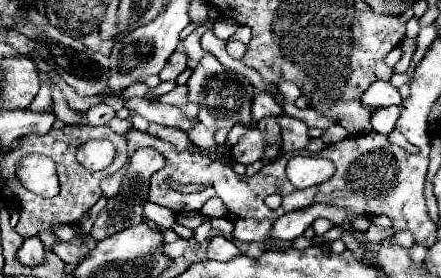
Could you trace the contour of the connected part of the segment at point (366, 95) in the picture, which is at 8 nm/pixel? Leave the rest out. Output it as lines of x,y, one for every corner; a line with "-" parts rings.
374,81
362,93
364,107
390,107
390,105
400,105
400,103
402,103
402,97
398,89
388,81

